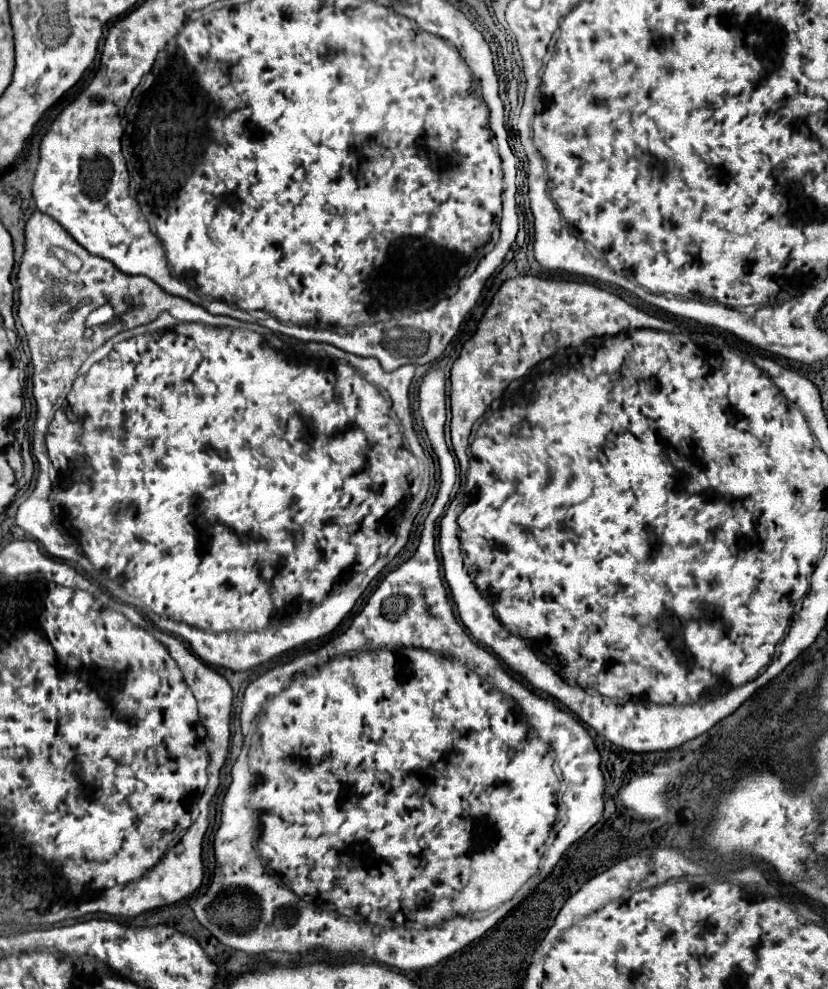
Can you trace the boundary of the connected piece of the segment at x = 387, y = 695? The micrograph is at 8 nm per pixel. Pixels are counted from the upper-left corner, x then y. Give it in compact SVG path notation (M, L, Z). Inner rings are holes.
M432 369L432 371L428 371L428 375L426 375L426 377L422 379L422 383L420 383L418 401L420 401L420 409L418 409L418 411L420 411L420 417L422 417L422 425L424 425L424 429L426 429L426 433L428 433L428 439L430 439L430 443L432 443L432 449L434 449L434 453L436 453L436 457L438 457L438 465L440 465L440 489L438 489L436 501L434 501L434 505L432 505L432 509L430 509L430 513L428 513L428 517L426 517L426 521L424 521L422 539L420 539L420 545L418 545L414 557L408 559L404 565L400 565L396 571L388 573L386 579L380 583L380 587L374 591L374 595L368 599L368 603L366 603L366 607L362 609L362 613L354 617L352 625L350 625L344 633L332 638L327 644L318 648L318 650L307 651L299 656L297 655L292 658L291 661L280 660L279 658L277 661L277 658L274 658L262 665L252 667L252 669L247 669L242 672L234 672L224 667L213 667L230 683L234 693L230 720L231 739L229 749L242 748L242 744L239 742L240 735L252 735L252 737L250 737L250 745L245 743L239 757L234 763L234 767L232 767L232 783L230 783L230 787L228 787L226 793L224 793L224 799L222 799L222 819L220 819L220 827L218 827L218 831L216 831L216 835L214 835L214 855L216 855L214 881L220 881L220 887L226 887L226 891L220 893L220 895L216 897L216 901L212 901L212 905L204 905L204 895L202 895L202 897L196 897L196 899L192 901L192 909L194 909L196 917L198 917L198 921L200 921L200 923L202 923L220 943L224 943L224 945L228 945L228 947L232 947L232 949L250 953L250 955L258 955L258 953L266 953L266 951L284 951L284 953L306 955L306 953L310 953L310 951L314 951L314 949L324 949L324 951L328 951L332 957L362 955L362 957L366 957L366 959L370 959L370 961L376 961L376 963L382 963L382 965L388 965L388 967L396 967L396 969L400 969L400 971L430 969L430 967L438 965L442 959L448 959L450 955L454 955L454 953L456 953L456 947L458 947L458 951L460 951L460 949L464 949L468 943L472 943L474 939L483 937L488 929L492 929L492 927L496 925L496 921L500 919L500 915L493 912L496 911L500 905L508 903L512 897L515 897L518 889L522 888L521 901L519 903L526 899L532 891L534 892L537 886L551 874L544 872L542 867L542 860L544 859L545 854L544 869L550 871L550 869L554 869L554 865L562 859L564 851L566 851L574 841L578 841L590 827L594 827L594 825L602 819L602 813L604 813L604 799L602 799L602 797L604 797L604 775L602 775L602 771L600 771L600 753L598 753L598 749L596 749L596 745L594 745L590 733L584 729L584 725L580 725L580 721L578 721L572 713L560 709L552 699L546 699L546 697L536 695L536 693L530 691L526 685L522 685L520 681L516 681L514 677L510 677L510 675L502 669L498 657L492 655L492 653L488 653L484 647L476 645L476 643L466 635L464 627L456 621L456 617L454 617L454 613L452 613L452 605L448 603L446 589L444 589L444 585L442 585L440 563L438 563L438 559L436 559L434 535L432 535L432 533L434 533L434 523L436 523L436 519L442 515L444 507L446 507L446 503L448 503L448 499L450 499L454 481L456 481L456 463L454 463L454 457L450 455L448 445L446 445L446 441L444 441L444 423L446 423L446 385L444 385L444 371L442 371L442 369ZM308 747L314 749L314 751L320 747L322 751L320 751L320 753L312 753L312 757L308 757ZM264 873L272 873L274 877L278 877L278 883L280 883L282 887L268 887L268 893L261 893L261 875L264 877ZM233 886L252 889L256 895L262 897L262 901L264 901L264 903L262 903L262 905L264 905L264 915L260 917L260 905L256 905L256 897L248 897L248 895L244 895L244 893L236 893L236 889L228 889Z

